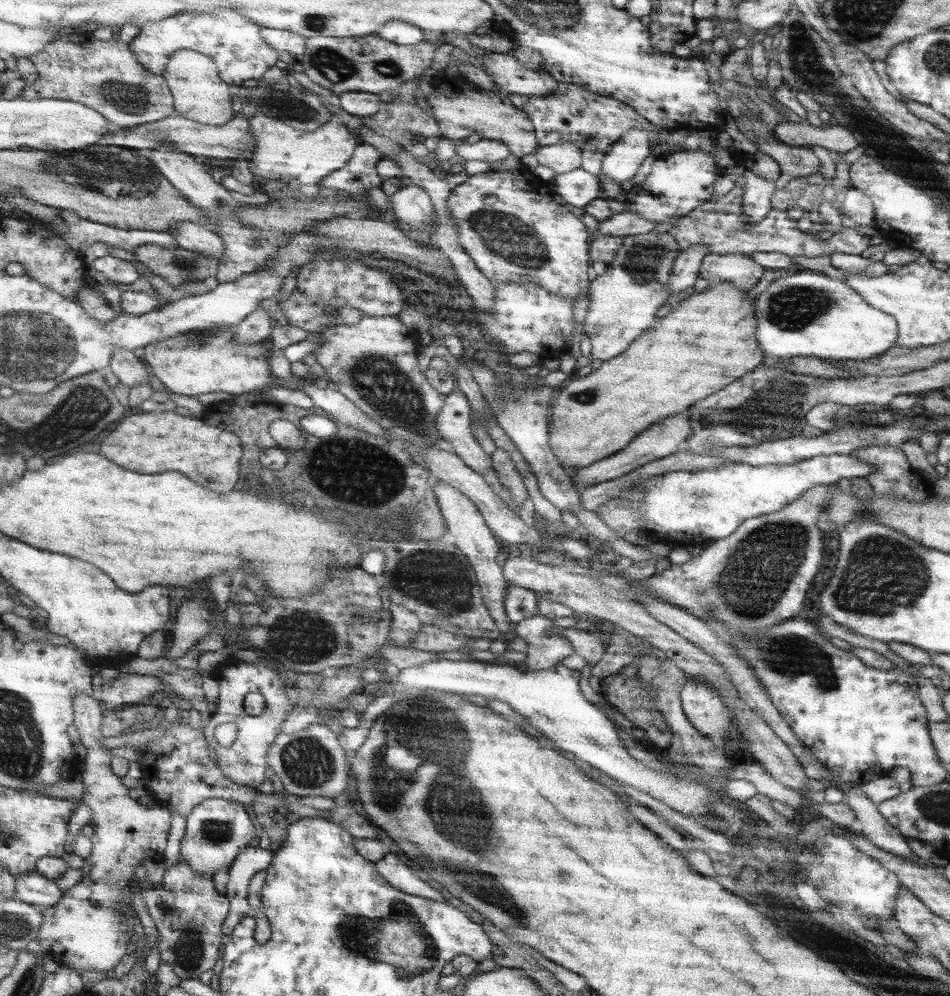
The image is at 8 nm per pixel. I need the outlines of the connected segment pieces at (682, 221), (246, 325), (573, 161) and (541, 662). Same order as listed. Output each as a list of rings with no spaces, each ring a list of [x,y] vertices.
[[[734,186],[729,192],[723,196],[713,196],[709,201],[701,206],[691,210],[691,212],[683,215],[677,220],[666,233],[676,240],[677,246],[681,250],[685,250],[694,244],[702,244],[706,248],[706,252],[711,254],[729,254],[741,253],[748,254],[759,251],[778,252],[789,256],[823,256],[831,253],[843,253],[859,255],[867,246],[869,246],[869,238],[858,231],[858,228],[842,228],[836,233],[832,233],[829,239],[819,239],[817,235],[807,234],[799,231],[793,226],[795,222],[787,216],[786,212],[779,210],[770,210],[769,214],[760,222],[755,224],[746,224],[740,217],[742,189]]]
[[[259,307],[236,326],[235,338],[238,343],[264,343],[266,338],[270,338],[271,330],[271,314],[265,308]]]
[[[570,142],[557,143],[549,146],[538,146],[533,153],[537,164],[547,166],[553,174],[563,174],[579,166],[580,148]]]
[[[539,614],[513,624],[513,637],[527,642],[527,649],[524,651],[525,665],[521,667],[522,670],[545,670],[572,654],[572,646],[568,640],[552,633],[551,626],[551,620]]]

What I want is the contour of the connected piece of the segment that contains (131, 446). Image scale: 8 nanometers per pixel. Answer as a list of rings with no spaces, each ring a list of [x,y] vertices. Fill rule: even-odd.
[[[155,412],[133,414],[125,418],[119,428],[103,442],[103,454],[127,470],[143,470],[143,474],[161,474],[161,472],[183,472],[195,482],[219,490],[221,494],[231,492],[237,482],[239,486],[245,480],[241,474],[241,456],[243,446],[239,436],[233,432],[209,426],[204,418],[181,416],[177,412]]]

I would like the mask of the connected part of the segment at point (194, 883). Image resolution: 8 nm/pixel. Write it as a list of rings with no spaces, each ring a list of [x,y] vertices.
[[[181,852],[178,860],[167,869],[161,884],[142,892],[142,896],[160,934],[158,949],[163,963],[170,964],[181,980],[198,979],[221,958],[223,924],[231,911],[230,902],[217,892],[215,880],[197,874]]]

